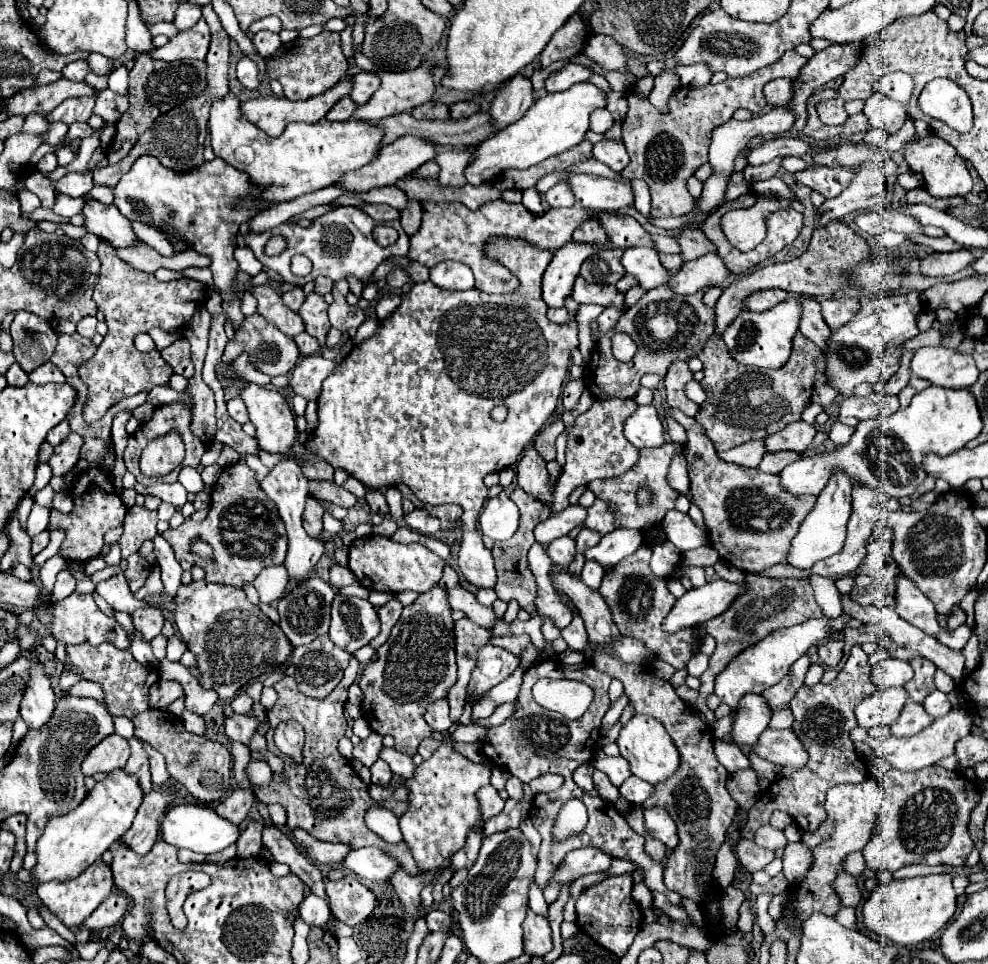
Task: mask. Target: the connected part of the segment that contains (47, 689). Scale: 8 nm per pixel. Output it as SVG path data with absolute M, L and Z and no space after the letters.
M42 665L30 667L30 685L20 703L20 717L26 721L28 729L42 729L50 721L54 707L56 695Z

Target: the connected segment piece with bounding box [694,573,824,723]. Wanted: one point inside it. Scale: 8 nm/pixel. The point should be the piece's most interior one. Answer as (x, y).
(767, 604)

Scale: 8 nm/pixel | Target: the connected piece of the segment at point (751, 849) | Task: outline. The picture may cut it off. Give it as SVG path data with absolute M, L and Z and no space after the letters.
M740 839L738 845L736 845L736 857L738 861L750 871L750 873L756 873L760 869L764 869L772 859L774 859L774 853L768 851L768 849L762 849L758 847L752 839Z

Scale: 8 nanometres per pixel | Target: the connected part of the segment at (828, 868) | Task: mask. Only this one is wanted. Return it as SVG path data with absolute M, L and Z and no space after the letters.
M866 777L862 783L836 785L828 791L826 813L828 813L828 817L832 817L836 821L836 831L834 831L832 839L814 847L814 865L812 865L808 877L800 885L788 885L790 895L792 895L790 907L800 913L802 921L816 911L820 911L824 915L834 915L842 907L842 903L836 897L836 893L832 891L830 883L842 869L842 865L840 865L842 859L852 851L862 851L862 847L868 843L870 831L872 831L872 825L874 825L874 819L876 819L876 813L878 813L882 801L884 801L884 791L880 787L880 779L876 779L876 777Z

